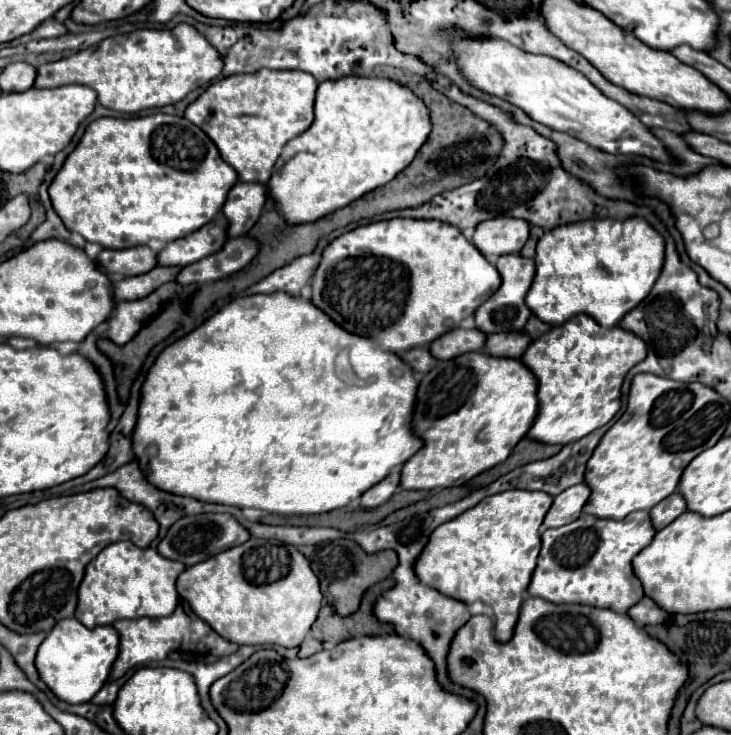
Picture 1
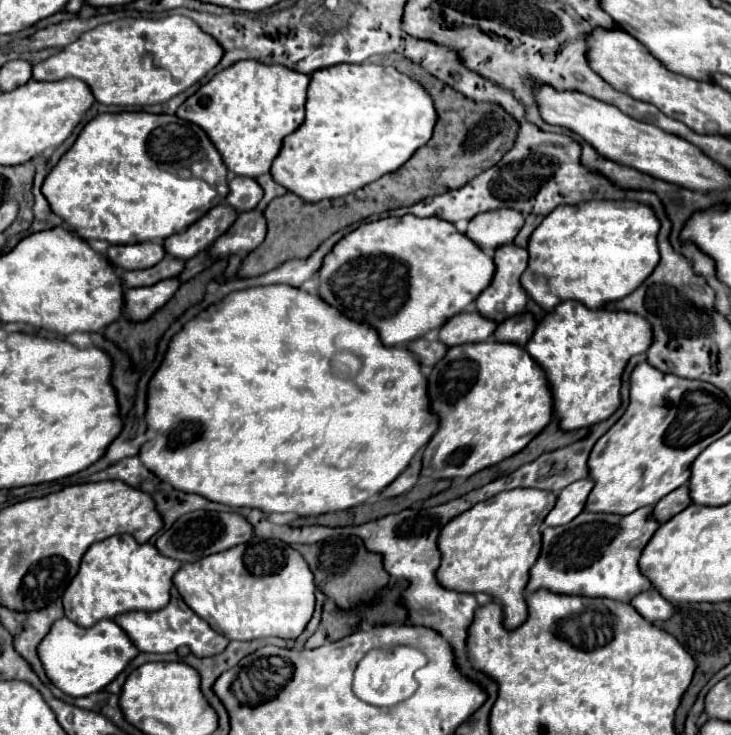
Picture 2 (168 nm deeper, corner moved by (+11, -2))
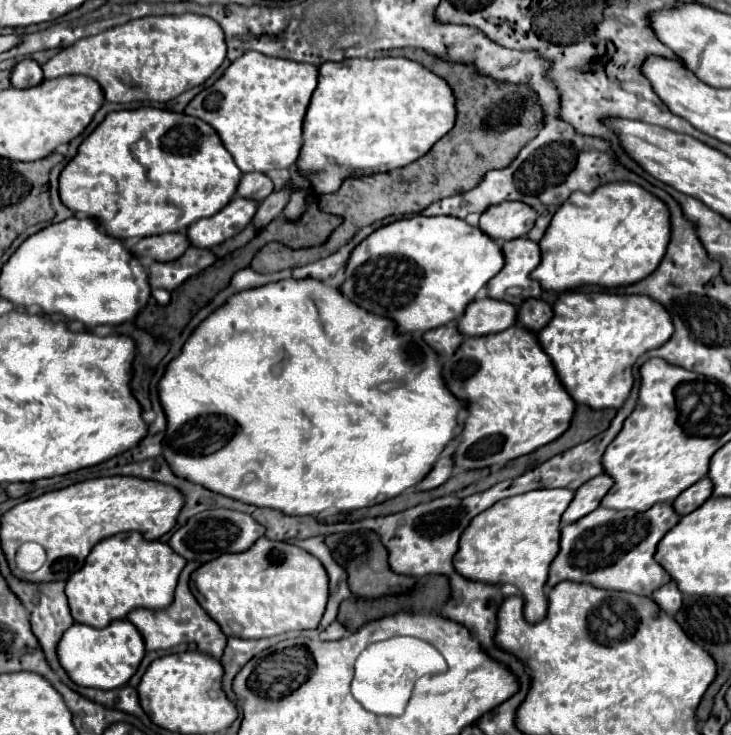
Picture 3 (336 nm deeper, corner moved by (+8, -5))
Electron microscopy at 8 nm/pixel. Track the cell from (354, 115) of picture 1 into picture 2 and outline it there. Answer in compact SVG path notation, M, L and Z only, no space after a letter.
M364 63L320 69L310 77L306 119L294 133L284 139L280 153L272 163L270 175L278 185L298 195L306 203L346 197L356 189L362 189L364 185L380 179L382 175L400 169L416 149L428 143L434 123L436 109L430 95L422 89L420 83L404 77L394 67Z

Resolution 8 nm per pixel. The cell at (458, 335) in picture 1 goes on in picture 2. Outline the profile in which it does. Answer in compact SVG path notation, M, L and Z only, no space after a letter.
M460 313L458 317L452 317L440 333L438 341L444 341L448 347L464 345L464 343L482 343L488 337L492 337L496 325L488 319L484 319L480 313Z

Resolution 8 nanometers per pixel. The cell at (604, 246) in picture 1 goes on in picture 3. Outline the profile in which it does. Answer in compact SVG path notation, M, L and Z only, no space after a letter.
M611 182L601 184L591 194L573 192L567 204L561 204L555 212L541 244L541 264L531 272L545 290L571 290L583 284L599 284L605 288L633 284L649 276L665 256L671 238L671 220L667 204L655 194L647 192L635 182Z

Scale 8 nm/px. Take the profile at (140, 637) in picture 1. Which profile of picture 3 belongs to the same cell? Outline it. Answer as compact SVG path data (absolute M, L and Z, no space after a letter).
M187 562L187 566L183 568L181 576L179 576L179 584L177 584L177 598L173 600L173 604L169 608L163 608L163 610L147 610L147 608L139 608L139 610L133 610L127 620L133 622L139 632L143 634L145 638L145 648L147 650L169 650L177 644L191 644L195 642L197 644L197 650L201 652L207 652L215 658L221 658L223 654L223 648L227 644L227 636L221 632L219 624L199 606L199 602L195 600L195 596L191 594L189 590L189 576L193 570L197 570L201 564L195 564L195 562Z

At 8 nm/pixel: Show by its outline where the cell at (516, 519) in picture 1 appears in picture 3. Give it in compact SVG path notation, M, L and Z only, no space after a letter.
M535 490L501 500L475 516L461 536L455 568L471 580L487 584L515 584L525 598L525 620L541 622L547 614L545 582L551 560L559 552L561 514L573 500L575 490Z

